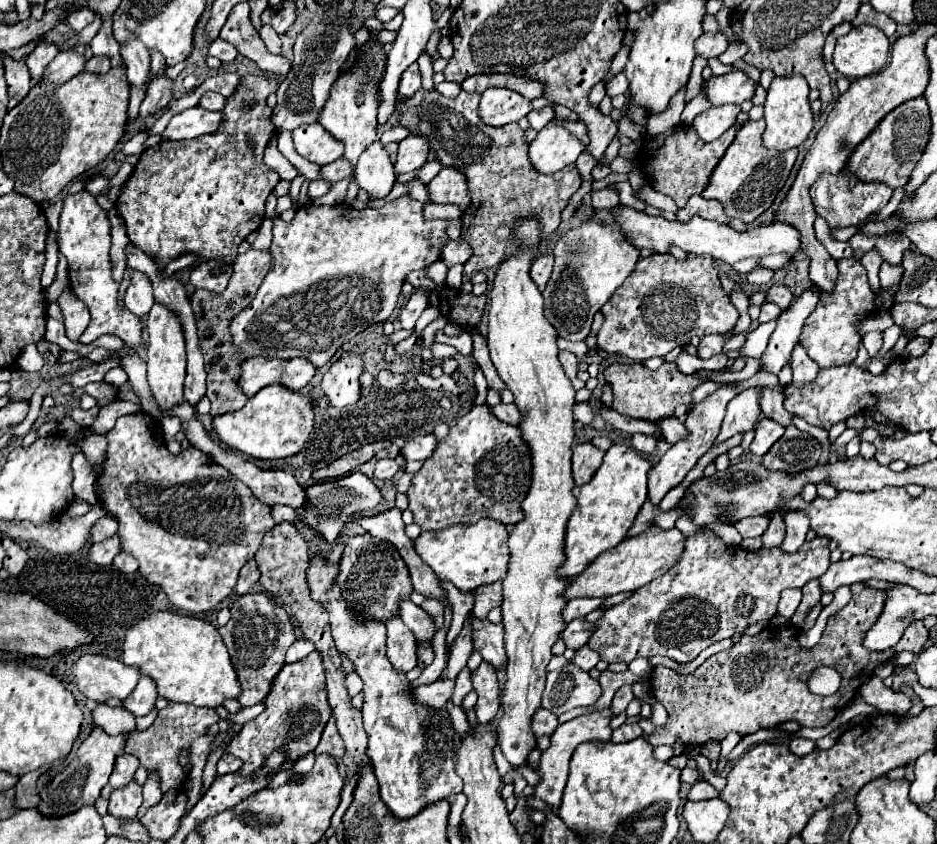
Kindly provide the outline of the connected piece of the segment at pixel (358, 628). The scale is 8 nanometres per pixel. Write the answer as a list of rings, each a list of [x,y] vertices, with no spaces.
[[[309,549],[309,557],[313,559],[307,569],[311,599],[323,603],[329,611],[333,641],[337,649],[355,663],[355,671],[363,679],[365,703],[361,713],[369,737],[367,755],[375,767],[373,773],[381,787],[381,799],[397,819],[411,819],[431,803],[451,799],[463,789],[463,781],[455,773],[453,763],[453,727],[449,713],[445,709],[435,711],[417,705],[411,699],[407,677],[399,675],[385,655],[385,625],[363,621],[359,615],[349,611],[339,589],[333,585],[337,565],[327,565],[315,549]]]

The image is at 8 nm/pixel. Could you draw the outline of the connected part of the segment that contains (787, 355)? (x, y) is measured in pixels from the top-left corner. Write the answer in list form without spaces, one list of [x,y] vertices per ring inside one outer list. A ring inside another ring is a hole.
[[[811,283],[777,319],[777,327],[767,343],[767,349],[759,357],[761,371],[777,375],[785,363],[791,359],[791,351],[799,341],[803,331],[803,321],[813,313],[821,299],[821,287]]]

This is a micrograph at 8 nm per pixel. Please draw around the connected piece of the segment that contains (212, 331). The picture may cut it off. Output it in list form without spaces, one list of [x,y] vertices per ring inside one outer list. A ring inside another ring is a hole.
[[[249,249],[245,255],[239,255],[235,259],[235,271],[231,275],[231,283],[223,293],[211,293],[211,291],[195,291],[191,295],[193,313],[197,319],[199,329],[199,347],[205,357],[205,369],[207,369],[207,397],[211,401],[211,415],[223,415],[229,411],[237,411],[247,403],[247,397],[237,387],[239,379],[239,363],[231,363],[231,339],[227,331],[227,323],[231,321],[231,315],[239,313],[255,295],[259,289],[263,277],[271,269],[271,253],[261,249]]]

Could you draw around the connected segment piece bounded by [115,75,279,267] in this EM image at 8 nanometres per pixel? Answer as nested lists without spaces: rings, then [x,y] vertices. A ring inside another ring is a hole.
[[[247,75],[241,79],[233,97],[229,97],[223,109],[223,127],[215,135],[201,135],[183,141],[161,141],[141,153],[131,177],[121,187],[115,201],[115,209],[127,227],[129,241],[149,255],[157,265],[167,265],[181,255],[195,255],[199,259],[235,257],[239,243],[259,229],[265,217],[265,199],[275,189],[279,175],[263,163],[263,149],[273,137],[271,109],[267,107],[267,95],[279,87],[277,77]]]

